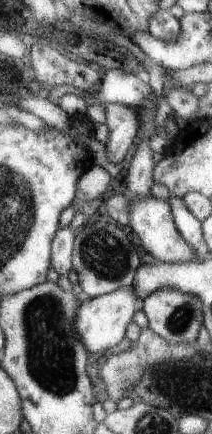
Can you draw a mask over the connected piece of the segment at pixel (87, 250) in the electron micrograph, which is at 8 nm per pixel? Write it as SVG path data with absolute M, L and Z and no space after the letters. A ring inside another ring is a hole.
M100 219L94 223L86 222L76 232L74 270L78 275L79 285L90 299L131 287L135 283L136 271L143 263L127 228L114 221Z

